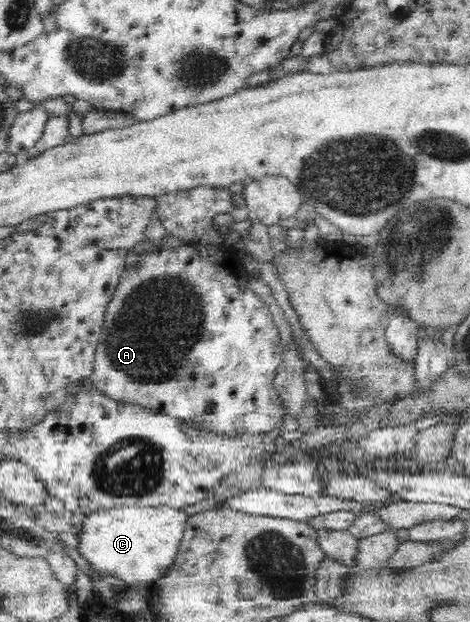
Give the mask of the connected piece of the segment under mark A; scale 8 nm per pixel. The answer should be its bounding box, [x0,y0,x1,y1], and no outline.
[90,241,288,437]

